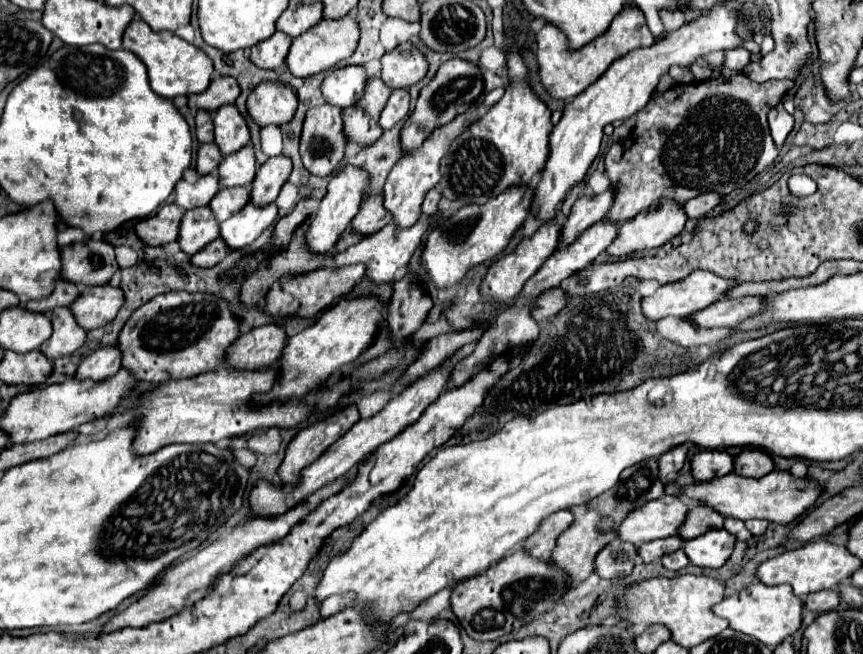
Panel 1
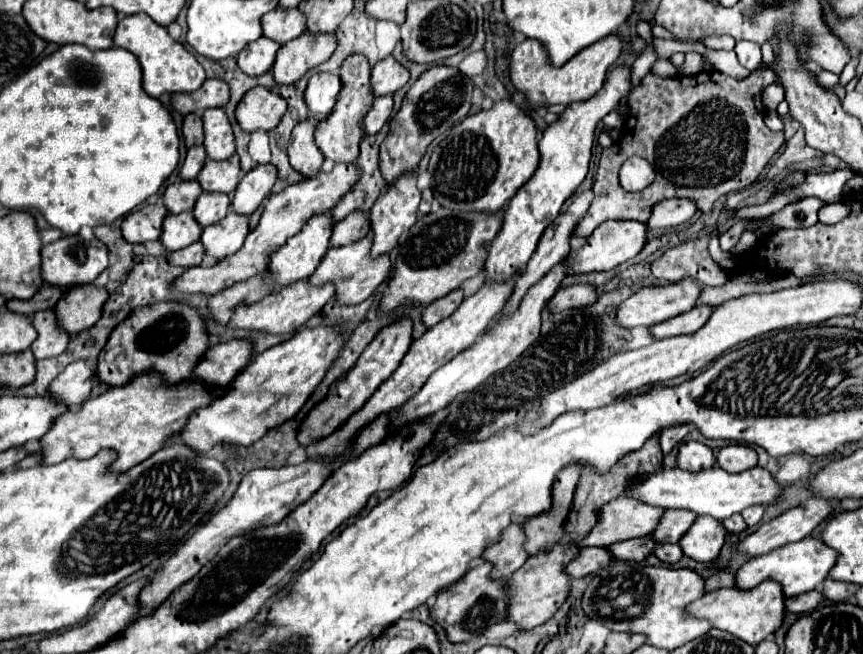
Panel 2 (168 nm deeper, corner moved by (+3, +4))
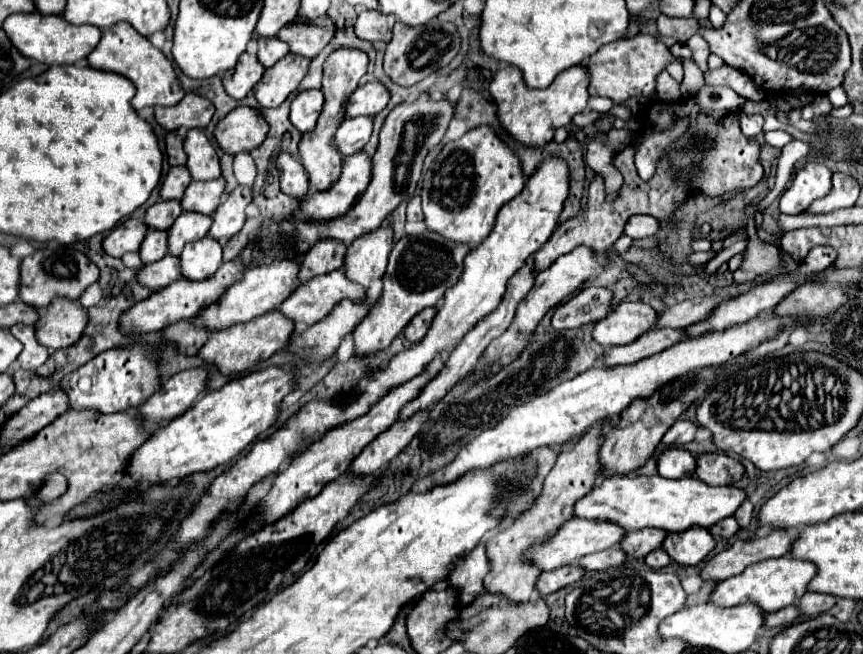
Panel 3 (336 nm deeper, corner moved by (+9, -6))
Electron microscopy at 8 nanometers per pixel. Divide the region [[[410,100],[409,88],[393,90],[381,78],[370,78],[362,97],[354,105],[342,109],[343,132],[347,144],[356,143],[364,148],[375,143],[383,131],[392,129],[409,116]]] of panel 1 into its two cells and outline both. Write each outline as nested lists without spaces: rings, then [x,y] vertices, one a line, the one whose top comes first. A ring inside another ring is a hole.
[[[372,77],[366,83],[362,97],[354,105],[342,109],[347,144],[356,143],[364,148],[381,137],[383,130],[378,121],[392,90],[381,78]]]
[[[409,88],[391,91],[390,98],[388,98],[378,121],[383,131],[392,129],[398,122],[409,116],[410,100]]]

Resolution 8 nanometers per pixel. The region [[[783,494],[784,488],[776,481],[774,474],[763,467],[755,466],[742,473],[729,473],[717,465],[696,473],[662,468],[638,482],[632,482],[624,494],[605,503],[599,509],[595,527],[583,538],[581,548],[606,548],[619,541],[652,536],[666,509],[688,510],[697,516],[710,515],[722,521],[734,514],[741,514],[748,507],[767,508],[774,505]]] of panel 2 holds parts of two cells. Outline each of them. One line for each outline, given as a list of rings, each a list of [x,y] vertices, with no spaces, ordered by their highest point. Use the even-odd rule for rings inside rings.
[[[716,465],[696,473],[678,468],[662,468],[638,482],[632,482],[625,493],[653,507],[688,510],[697,516],[710,515],[711,518],[722,521],[734,514],[741,514],[748,507],[767,508],[776,504],[783,496],[784,488],[776,481],[774,474],[763,467],[755,466],[742,473],[729,473]]]
[[[621,494],[617,499],[605,503],[599,509],[599,519],[595,527],[589,532],[581,543],[582,547],[610,547],[613,543],[619,541],[631,540],[636,537],[652,536],[653,531],[659,525],[665,509],[662,507],[653,507],[648,503],[643,503],[634,496]]]

